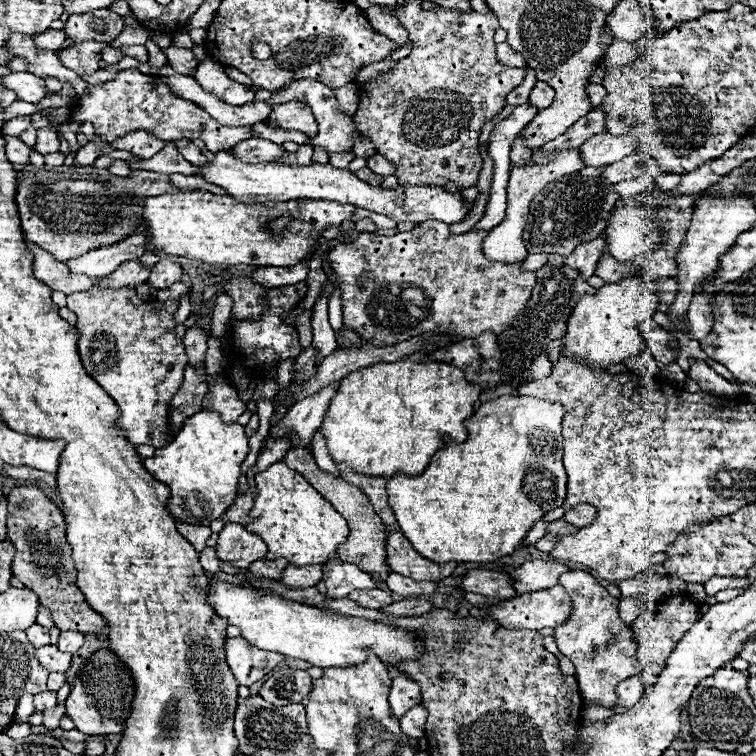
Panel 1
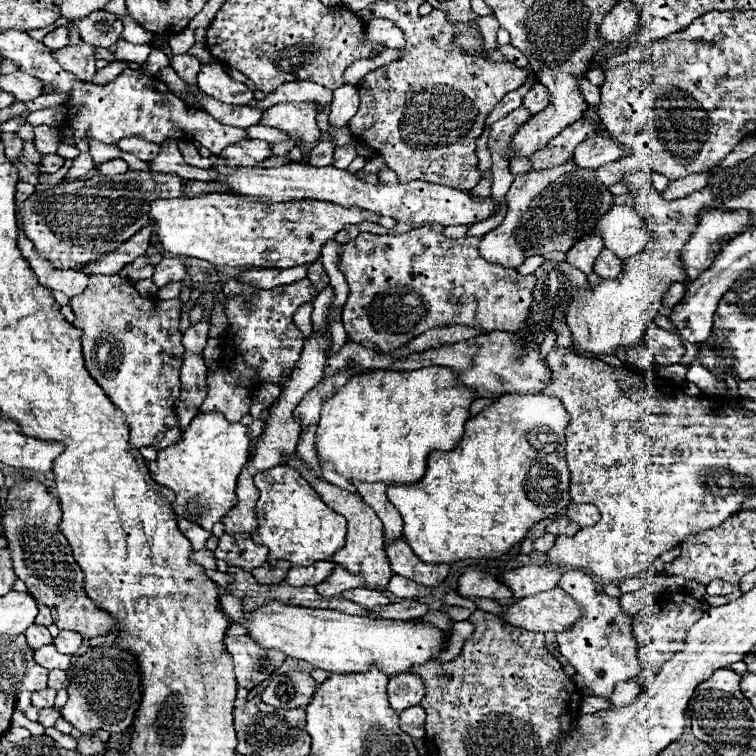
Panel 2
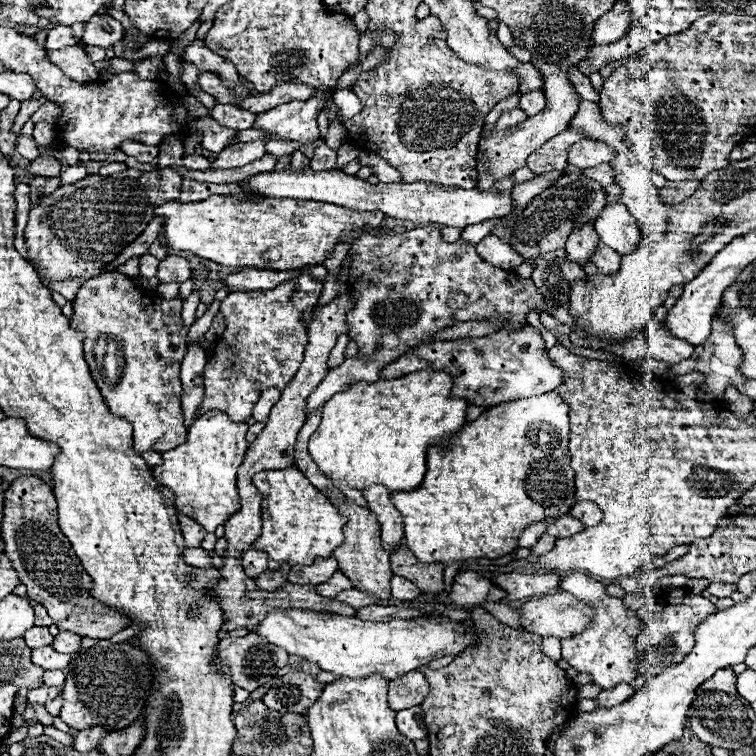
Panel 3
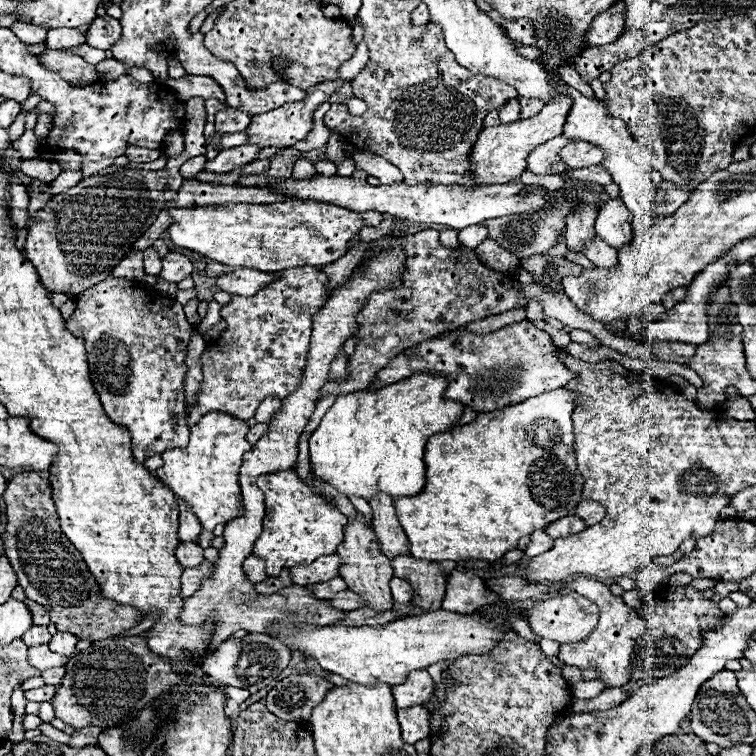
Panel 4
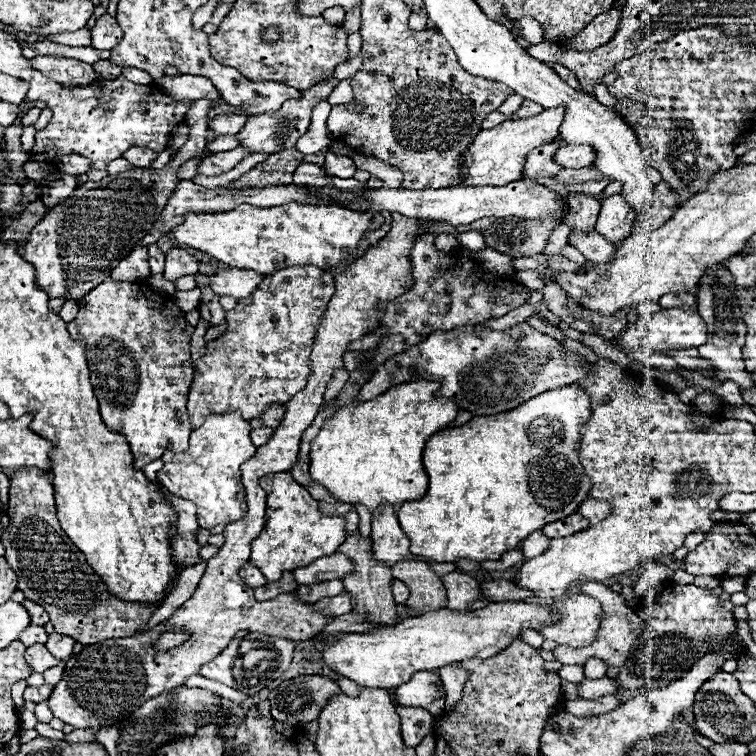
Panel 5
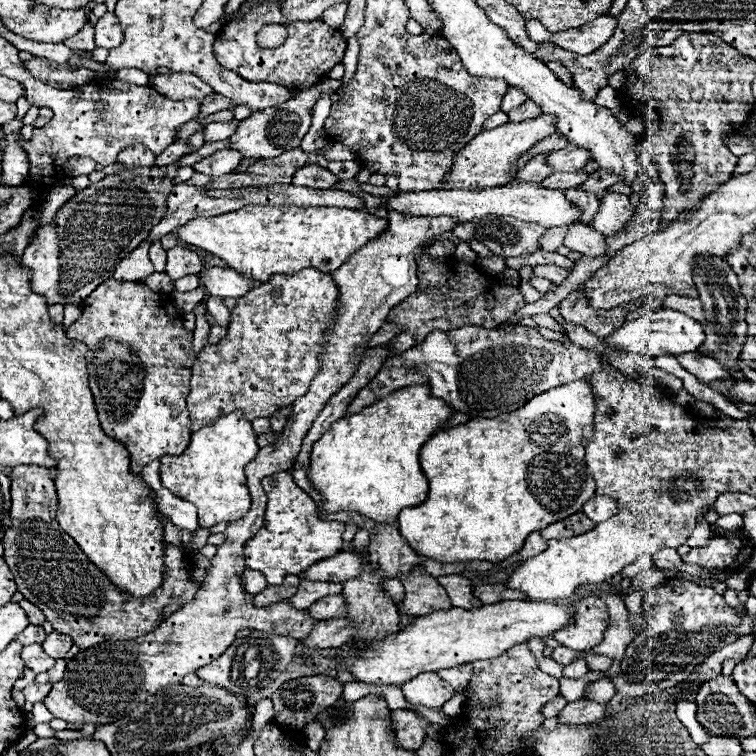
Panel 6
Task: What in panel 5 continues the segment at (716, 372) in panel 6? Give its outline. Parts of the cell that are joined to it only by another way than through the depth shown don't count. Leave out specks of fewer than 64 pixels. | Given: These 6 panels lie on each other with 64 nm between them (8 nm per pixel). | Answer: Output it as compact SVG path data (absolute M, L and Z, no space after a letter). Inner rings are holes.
M682 348L682 350L666 350L664 352L666 356L674 358L678 362L678 366L682 368L688 368L688 370L698 370L702 372L704 376L710 374L710 362L704 362L704 360L698 360L698 350L696 348Z

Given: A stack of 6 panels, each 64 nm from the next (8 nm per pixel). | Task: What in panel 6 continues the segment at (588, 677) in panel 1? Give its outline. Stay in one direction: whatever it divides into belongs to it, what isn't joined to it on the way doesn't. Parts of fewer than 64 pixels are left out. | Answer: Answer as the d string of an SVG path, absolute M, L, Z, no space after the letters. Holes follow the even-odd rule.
M600 592L598 598L608 606L608 628L604 632L604 638L598 646L590 648L592 654L602 654L608 656L612 660L622 660L626 648L630 646L630 642L634 640L634 636L638 636L638 632L634 630L634 624L628 616L628 610L624 606L624 600L616 594L604 594ZM558 646L558 648L554 648L554 652L552 652L552 658L558 662L558 664L562 664L562 666L566 666L566 664L570 664L570 662L574 662L574 660L578 660L578 658L584 658L584 654L586 652L574 652L574 650L568 650L568 648L562 648L562 646Z

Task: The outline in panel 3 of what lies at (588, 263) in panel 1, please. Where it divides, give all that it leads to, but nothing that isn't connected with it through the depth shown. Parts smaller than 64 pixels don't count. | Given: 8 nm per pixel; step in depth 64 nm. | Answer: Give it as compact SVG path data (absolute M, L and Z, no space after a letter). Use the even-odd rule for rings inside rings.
M582 224L580 228L574 228L570 234L570 240L566 242L566 254L570 262L586 264L590 262L590 256L596 252L600 242L600 236L594 232L592 224Z

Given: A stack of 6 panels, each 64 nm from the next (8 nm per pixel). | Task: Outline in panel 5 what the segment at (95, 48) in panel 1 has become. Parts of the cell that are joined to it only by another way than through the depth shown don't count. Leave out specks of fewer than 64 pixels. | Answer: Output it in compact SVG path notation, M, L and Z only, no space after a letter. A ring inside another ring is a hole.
M36 56L30 60L34 68L46 72L52 80L58 80L62 86L88 86L96 80L96 72L90 64L76 58L58 58L58 56Z

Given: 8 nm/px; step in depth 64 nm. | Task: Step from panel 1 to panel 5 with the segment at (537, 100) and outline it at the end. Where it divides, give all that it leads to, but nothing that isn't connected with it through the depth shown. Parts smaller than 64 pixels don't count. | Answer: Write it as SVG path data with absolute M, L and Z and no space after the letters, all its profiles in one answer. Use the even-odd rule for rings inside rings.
M524 100L522 102L522 108L514 114L514 120L516 118L530 118L530 116L536 116L538 112L542 112L544 108L540 106L540 104L536 104L536 102L532 102L532 100Z

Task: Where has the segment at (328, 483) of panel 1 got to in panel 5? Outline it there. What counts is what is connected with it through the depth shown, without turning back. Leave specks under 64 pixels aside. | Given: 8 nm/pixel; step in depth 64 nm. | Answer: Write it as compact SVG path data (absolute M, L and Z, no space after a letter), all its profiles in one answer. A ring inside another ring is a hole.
M352 532L346 542L338 548L340 554L346 554L354 562L354 572L346 574L344 580L344 590L354 596L354 612L366 614L366 618L378 626L390 626L396 624L396 602L390 592L390 582L394 580L392 570L382 562L374 558L372 552L372 538L360 538L360 532Z

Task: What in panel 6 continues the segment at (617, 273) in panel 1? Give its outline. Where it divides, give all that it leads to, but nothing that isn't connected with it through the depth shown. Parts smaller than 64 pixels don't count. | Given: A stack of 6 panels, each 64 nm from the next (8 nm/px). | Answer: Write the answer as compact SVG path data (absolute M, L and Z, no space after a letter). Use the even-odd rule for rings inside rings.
M582 224L568 226L564 246L580 252L582 256L592 256L592 258L600 258L608 252L606 236L602 236L600 232L594 232L592 226L582 226Z

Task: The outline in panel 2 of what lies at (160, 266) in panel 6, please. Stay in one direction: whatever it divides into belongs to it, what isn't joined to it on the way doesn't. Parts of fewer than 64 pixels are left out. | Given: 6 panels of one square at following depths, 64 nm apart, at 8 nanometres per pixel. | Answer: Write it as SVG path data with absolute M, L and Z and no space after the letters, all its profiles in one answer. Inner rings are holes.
M140 256L138 260L126 264L126 266L118 272L118 276L120 276L122 280L128 280L128 282L146 280L146 278L150 278L152 274L154 274L154 266L148 262L146 256Z

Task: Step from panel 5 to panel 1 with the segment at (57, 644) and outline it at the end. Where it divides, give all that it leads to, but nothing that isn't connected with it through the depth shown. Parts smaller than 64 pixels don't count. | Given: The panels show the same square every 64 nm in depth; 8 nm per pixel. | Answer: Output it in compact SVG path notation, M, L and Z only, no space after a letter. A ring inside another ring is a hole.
M66 630L66 632L60 632L60 640L58 640L58 648L62 652L70 652L70 654L76 654L84 644L84 634L82 632L72 632L72 630Z

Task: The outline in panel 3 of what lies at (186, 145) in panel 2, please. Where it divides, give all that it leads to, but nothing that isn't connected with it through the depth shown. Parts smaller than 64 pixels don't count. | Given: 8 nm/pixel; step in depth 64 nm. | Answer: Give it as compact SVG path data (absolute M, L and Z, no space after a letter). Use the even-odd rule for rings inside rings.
M186 154L184 156L184 166L190 168L190 170L208 170L210 164L212 162L206 156L200 156L200 154Z

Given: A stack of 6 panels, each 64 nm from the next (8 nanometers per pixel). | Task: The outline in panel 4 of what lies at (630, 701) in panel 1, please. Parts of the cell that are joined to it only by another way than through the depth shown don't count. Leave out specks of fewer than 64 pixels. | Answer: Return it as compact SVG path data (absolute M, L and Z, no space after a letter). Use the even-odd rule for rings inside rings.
M606 688L602 694L590 700L578 700L574 698L570 704L570 712L598 712L598 710L610 710L618 704L622 704L628 698L624 688Z

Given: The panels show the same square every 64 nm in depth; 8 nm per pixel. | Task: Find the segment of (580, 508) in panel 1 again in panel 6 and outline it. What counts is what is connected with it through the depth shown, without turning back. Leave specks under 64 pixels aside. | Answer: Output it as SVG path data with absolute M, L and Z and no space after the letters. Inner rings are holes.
M594 496L592 500L588 500L584 506L582 506L582 512L586 516L590 516L590 520L594 522L604 522L608 520L610 516L614 516L616 512L616 502L606 498L606 496Z

